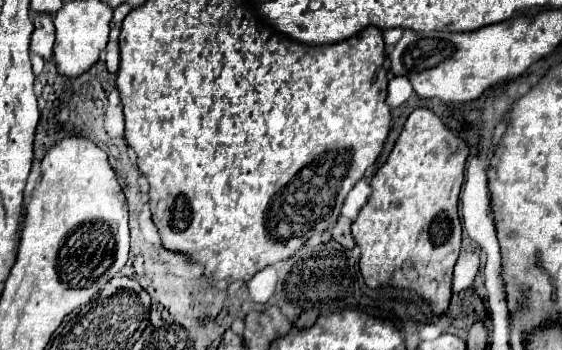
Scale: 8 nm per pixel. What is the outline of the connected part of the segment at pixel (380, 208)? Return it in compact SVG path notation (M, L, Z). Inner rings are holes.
M414 109L408 117L388 161L376 171L370 181L372 197L352 223L352 237L360 247L360 273L370 289L396 287L416 293L440 317L450 305L452 271L460 255L462 225L458 217L458 195L464 183L464 165L468 157L466 143L452 135L440 117L430 109Z

